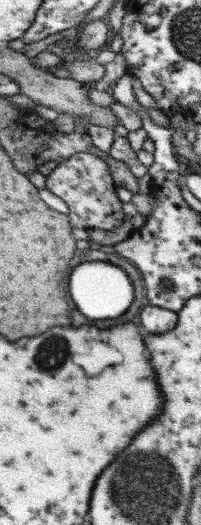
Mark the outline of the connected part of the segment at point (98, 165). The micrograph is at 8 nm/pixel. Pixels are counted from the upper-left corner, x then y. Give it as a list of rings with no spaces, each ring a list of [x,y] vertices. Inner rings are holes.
[[[79,152],[60,163],[48,176],[46,187],[62,198],[70,208],[70,219],[74,229],[104,229],[116,231],[130,221],[124,210],[124,202],[118,196],[110,163],[90,152]]]

